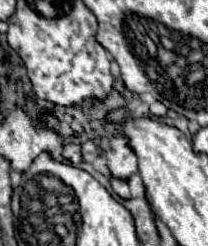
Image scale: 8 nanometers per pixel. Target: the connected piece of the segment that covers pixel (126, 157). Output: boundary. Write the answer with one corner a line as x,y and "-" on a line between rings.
118,133
116,137
112,137
106,143
104,151
106,151
108,169
110,169
112,177
126,181
126,179
130,179
138,171
138,159
136,159
134,151
130,151
124,135

